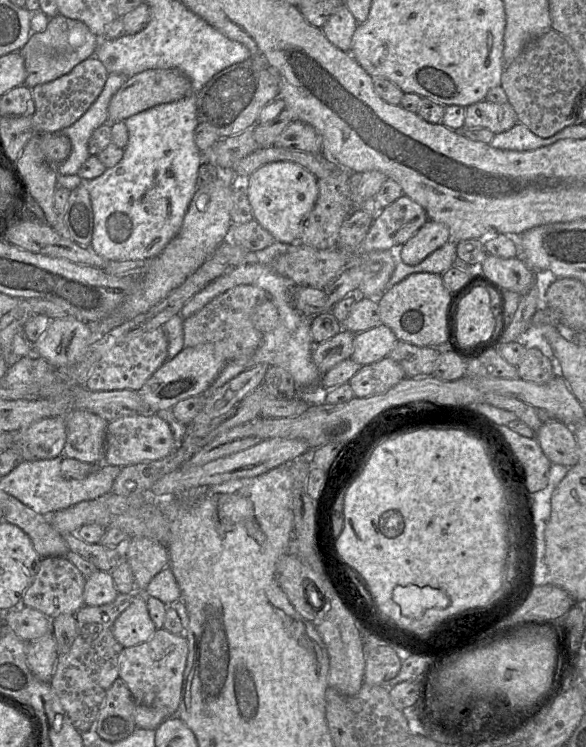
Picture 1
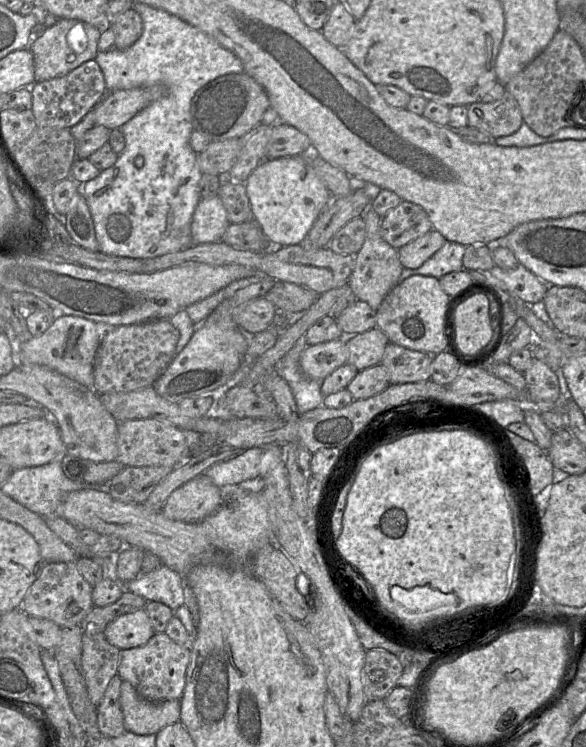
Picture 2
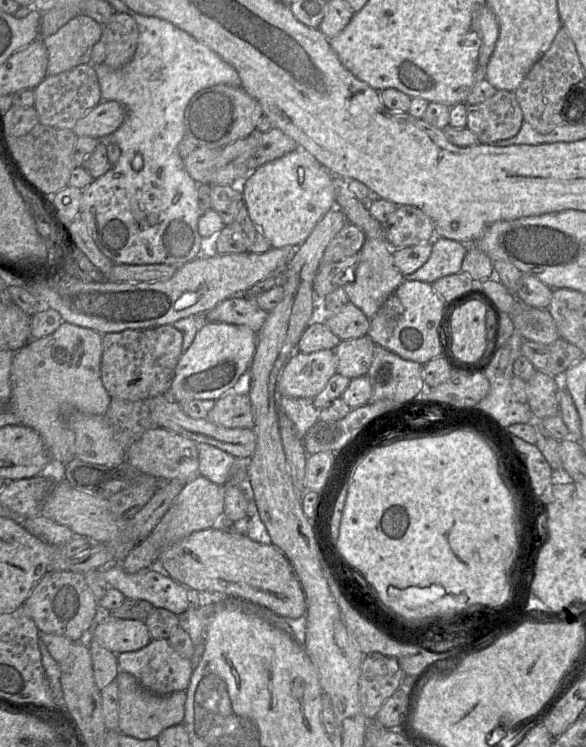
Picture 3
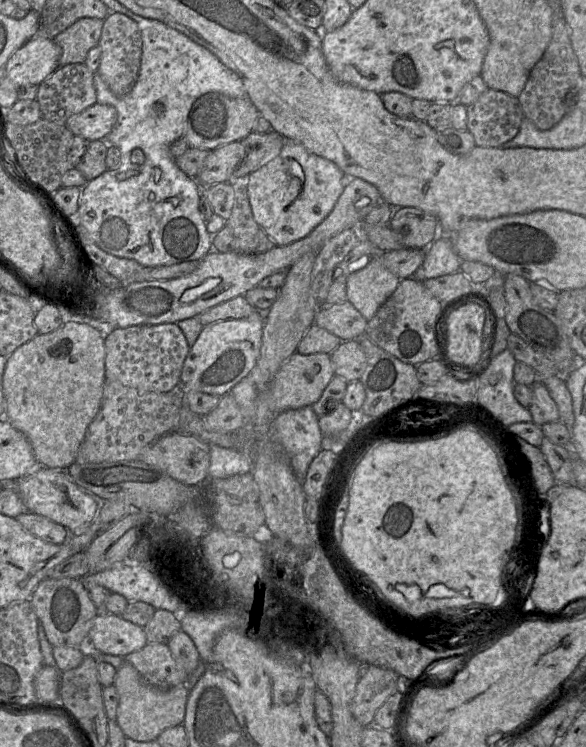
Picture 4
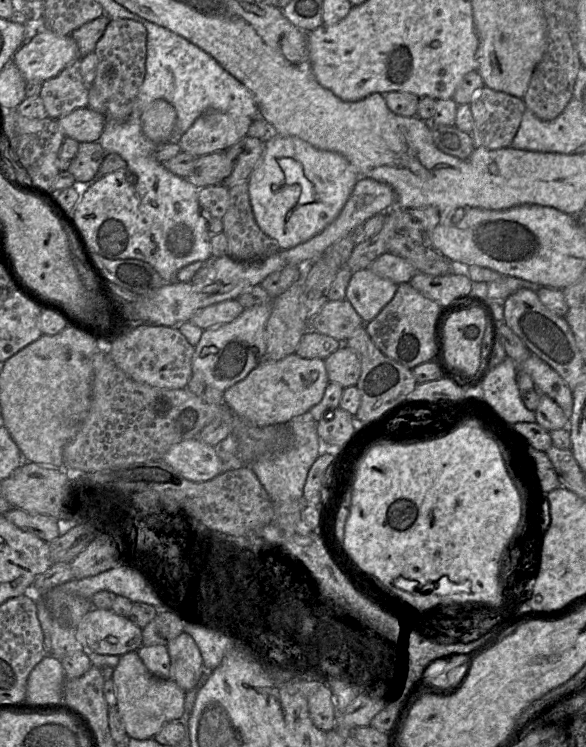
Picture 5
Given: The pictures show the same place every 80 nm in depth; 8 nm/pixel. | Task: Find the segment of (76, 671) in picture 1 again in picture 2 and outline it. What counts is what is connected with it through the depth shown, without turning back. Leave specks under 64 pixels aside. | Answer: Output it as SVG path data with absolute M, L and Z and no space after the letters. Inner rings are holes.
M125 590L115 603L105 607L94 606L81 623L82 656L81 665L89 697L93 704L99 705L112 678L118 674L120 649L108 642L105 637L107 625L117 617L146 608L147 600L133 592Z

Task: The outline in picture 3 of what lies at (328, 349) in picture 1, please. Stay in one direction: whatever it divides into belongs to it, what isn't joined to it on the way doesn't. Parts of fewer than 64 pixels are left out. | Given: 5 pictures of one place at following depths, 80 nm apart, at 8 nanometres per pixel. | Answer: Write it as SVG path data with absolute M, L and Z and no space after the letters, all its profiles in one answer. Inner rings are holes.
M334 350L295 351L283 367L277 393L281 397L314 399L337 373L337 367Z

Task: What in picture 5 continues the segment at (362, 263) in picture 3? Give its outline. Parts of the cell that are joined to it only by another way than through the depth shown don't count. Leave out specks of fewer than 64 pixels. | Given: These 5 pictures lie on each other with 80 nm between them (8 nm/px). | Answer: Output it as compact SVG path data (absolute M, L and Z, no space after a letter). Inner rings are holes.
M369 268L354 271L346 289L346 299L364 323L373 320L392 300L398 285Z

